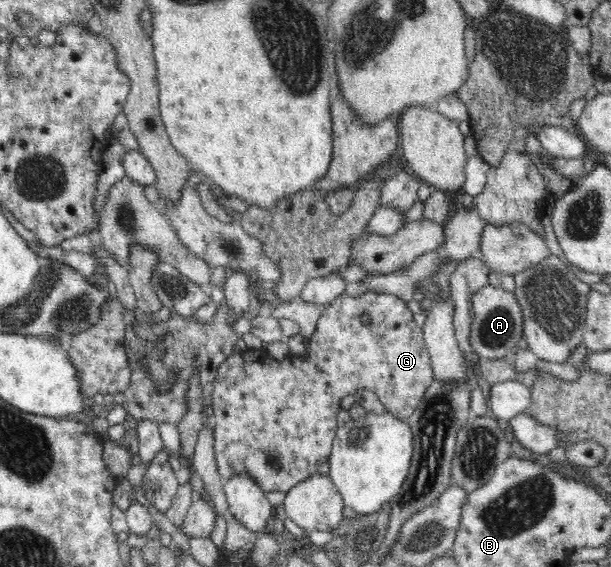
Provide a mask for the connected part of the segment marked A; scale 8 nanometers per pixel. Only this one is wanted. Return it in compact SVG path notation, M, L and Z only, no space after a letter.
M496 286L481 287L472 294L473 318L470 324L469 342L481 359L495 360L509 357L516 350L516 343L523 337L522 310L516 296Z

